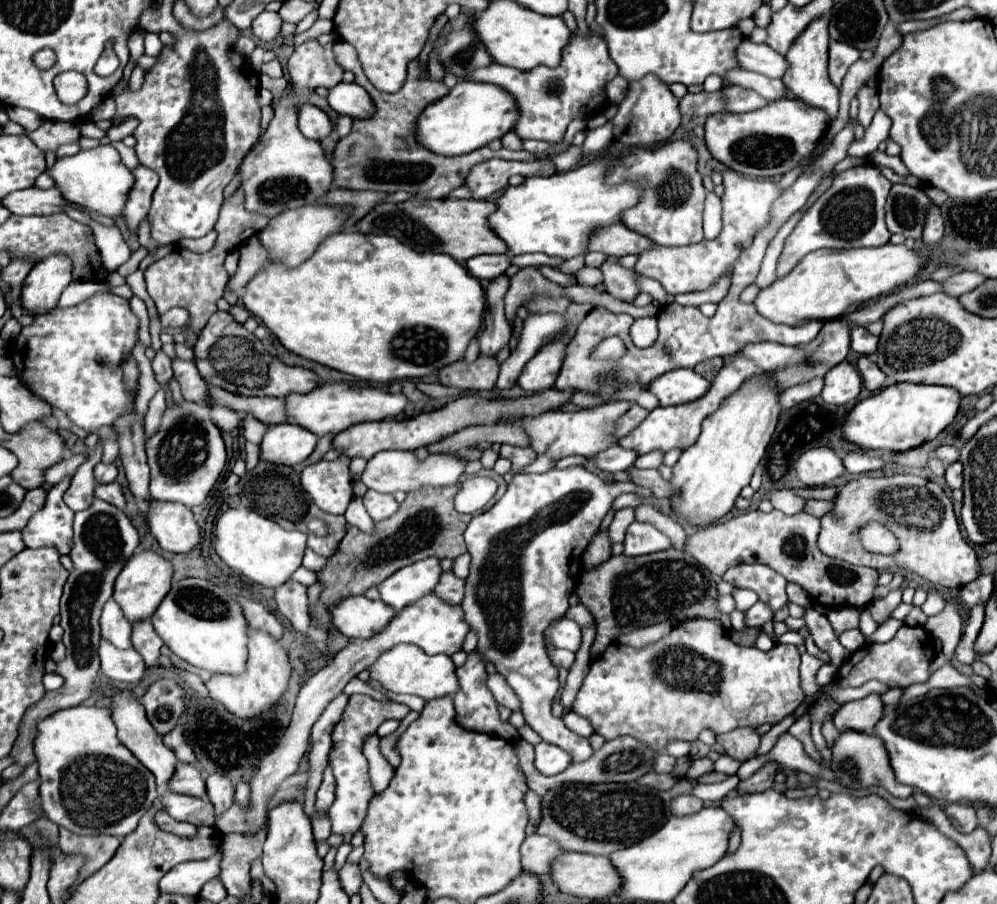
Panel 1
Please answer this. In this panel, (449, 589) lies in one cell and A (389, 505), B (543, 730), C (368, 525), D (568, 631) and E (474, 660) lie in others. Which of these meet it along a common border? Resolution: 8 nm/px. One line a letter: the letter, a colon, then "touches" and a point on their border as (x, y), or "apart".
A: apart
B: touches (464, 592)
C: apart
D: apart
E: apart

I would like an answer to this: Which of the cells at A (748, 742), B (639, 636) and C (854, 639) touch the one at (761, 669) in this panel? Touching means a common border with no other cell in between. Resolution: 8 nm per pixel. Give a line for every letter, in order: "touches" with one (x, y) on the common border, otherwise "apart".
A: touches (736, 727)
B: touches (647, 643)
C: apart

